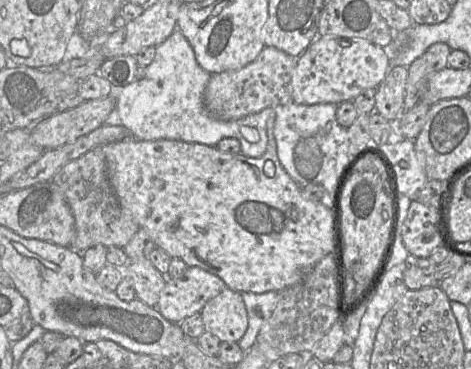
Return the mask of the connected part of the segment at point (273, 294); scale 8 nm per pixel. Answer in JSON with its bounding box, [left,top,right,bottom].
[238,291,280,352]

